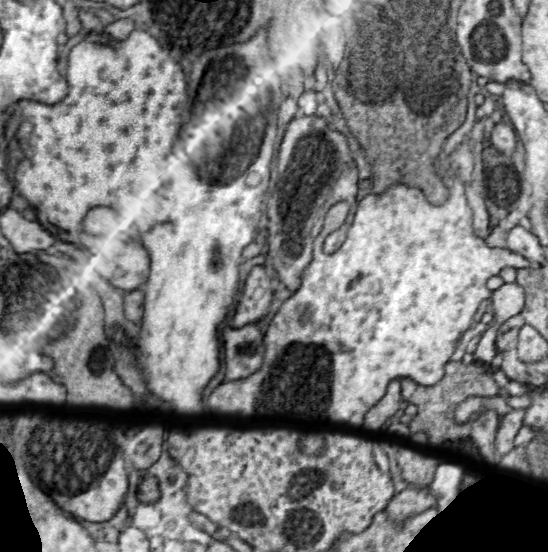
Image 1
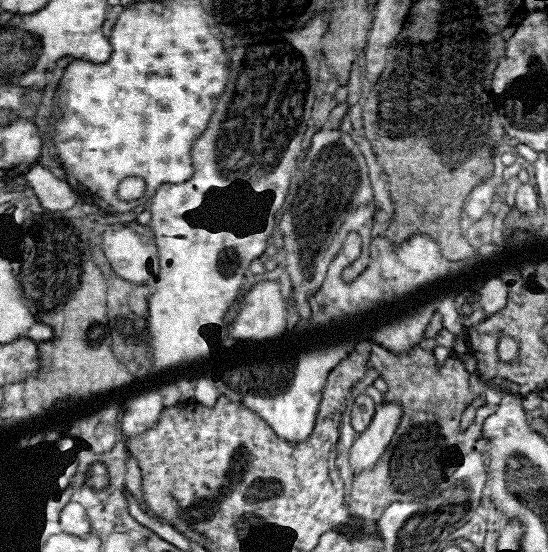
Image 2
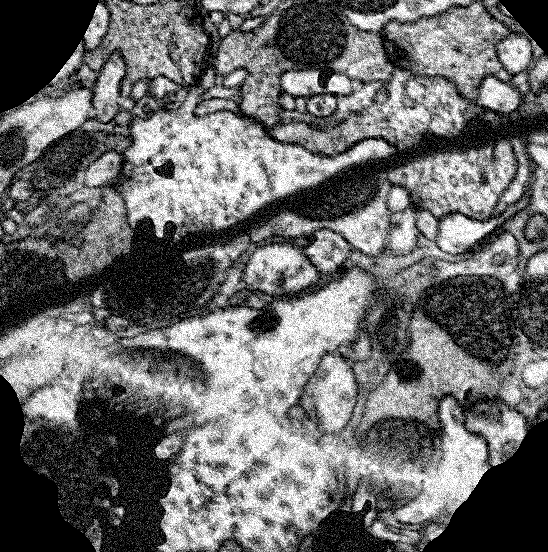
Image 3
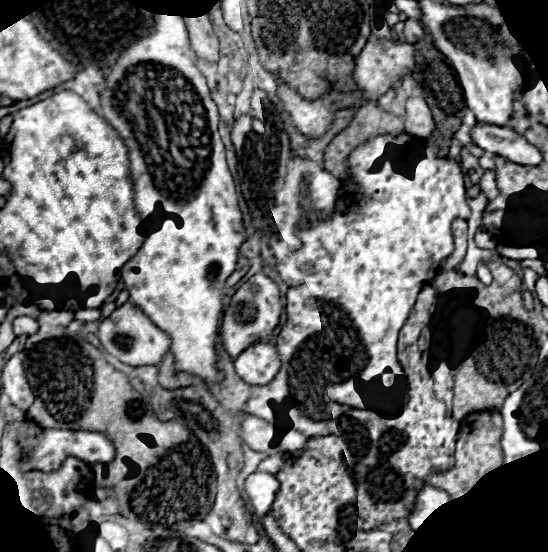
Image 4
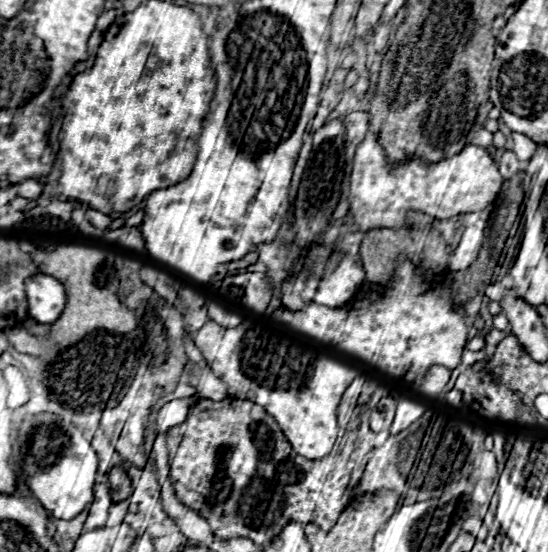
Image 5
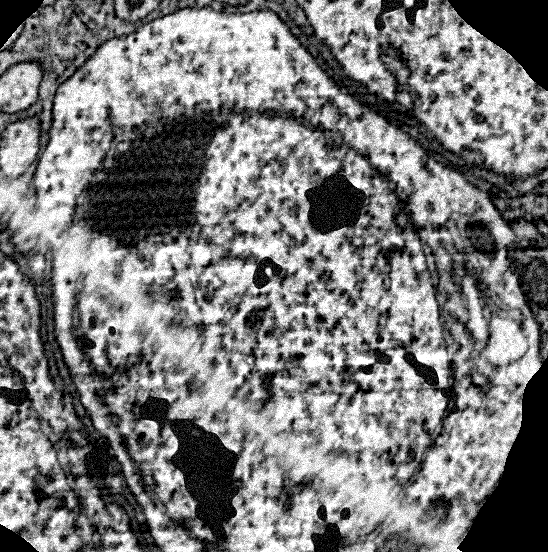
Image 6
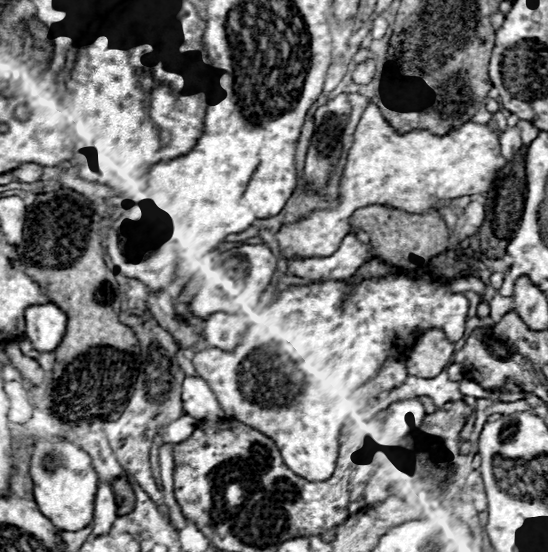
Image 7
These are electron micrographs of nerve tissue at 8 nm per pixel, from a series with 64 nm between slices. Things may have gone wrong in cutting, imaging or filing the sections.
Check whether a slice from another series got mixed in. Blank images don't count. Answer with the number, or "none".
6

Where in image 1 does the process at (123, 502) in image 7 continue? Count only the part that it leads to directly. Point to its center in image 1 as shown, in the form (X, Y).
(148, 491)

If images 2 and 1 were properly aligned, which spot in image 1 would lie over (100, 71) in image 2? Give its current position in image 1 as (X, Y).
(60, 109)

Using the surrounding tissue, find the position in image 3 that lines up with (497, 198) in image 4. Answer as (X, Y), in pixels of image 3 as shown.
(164, 78)

